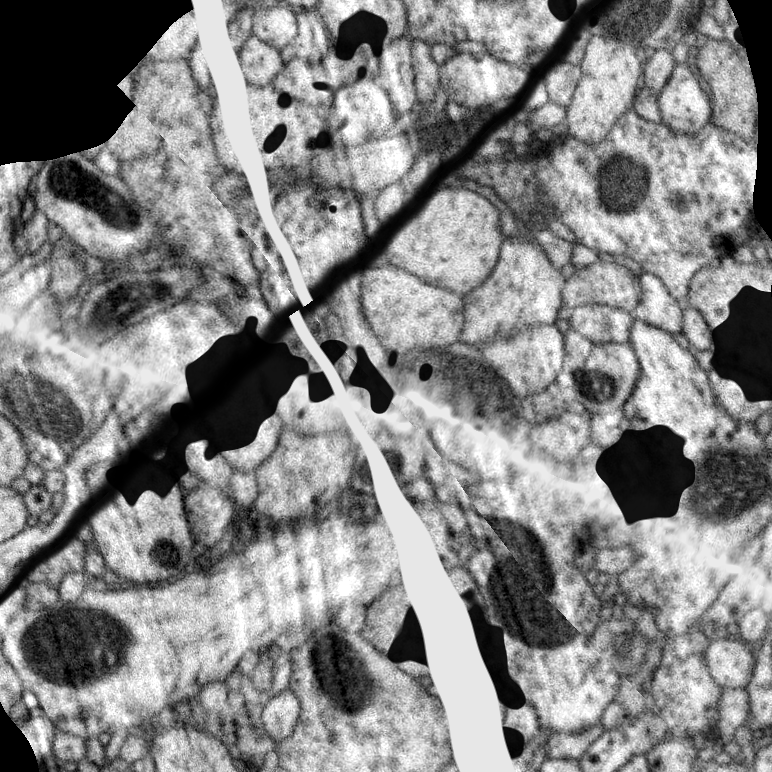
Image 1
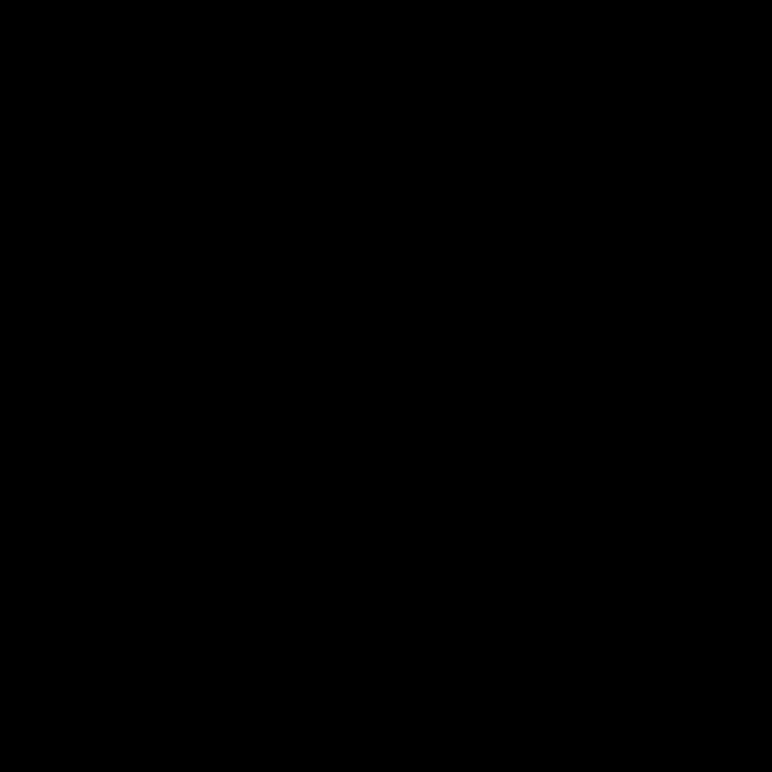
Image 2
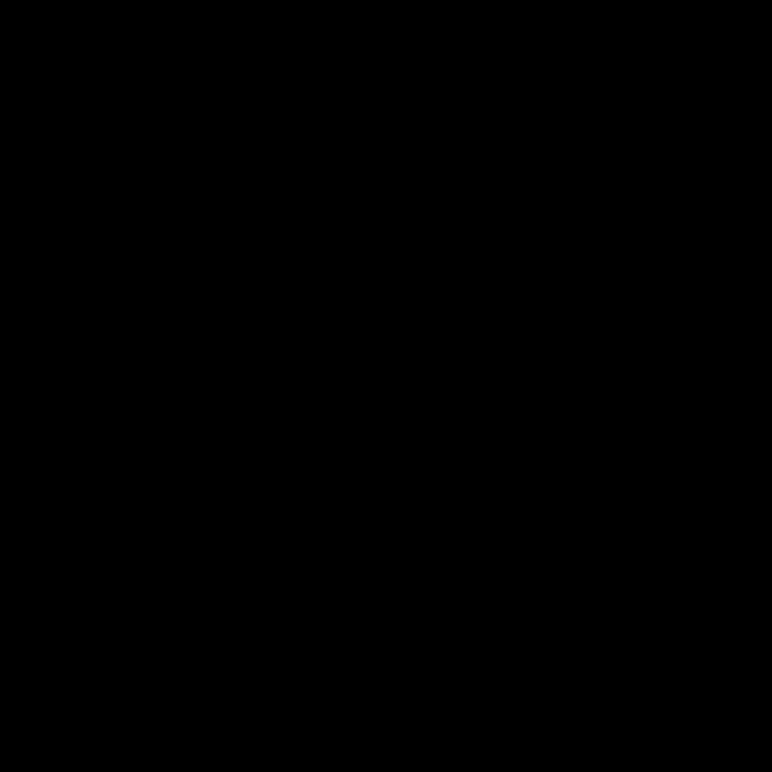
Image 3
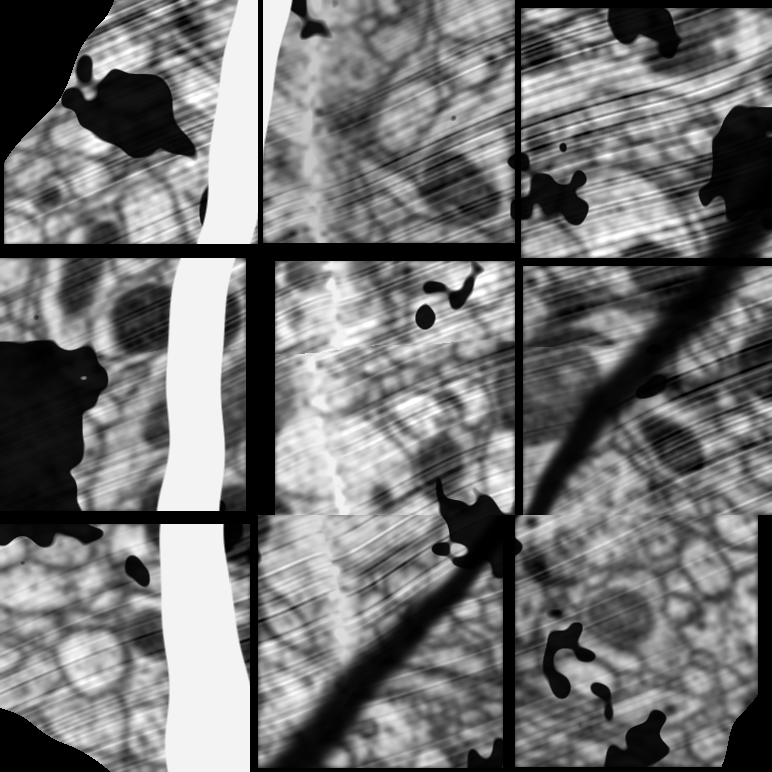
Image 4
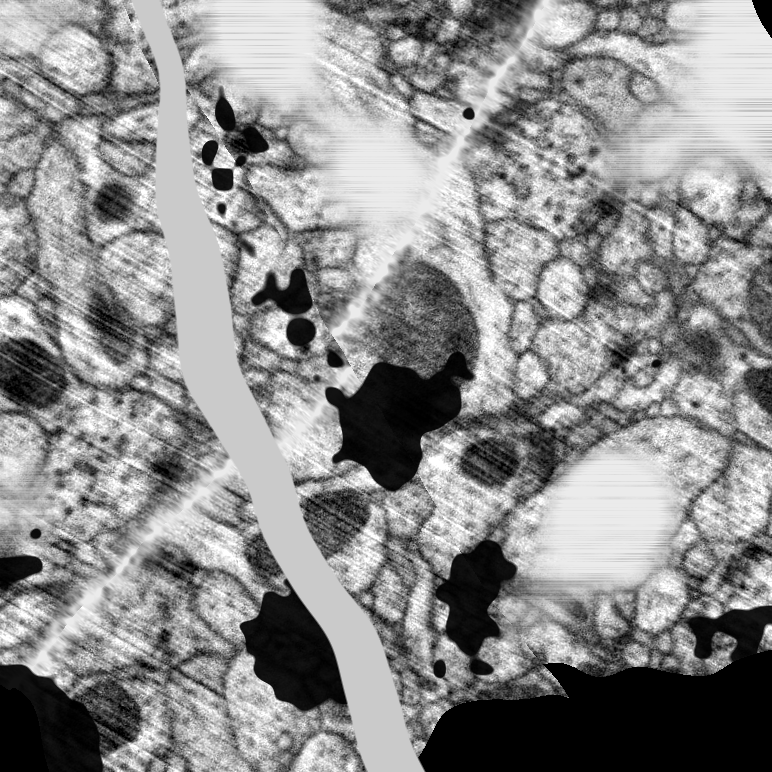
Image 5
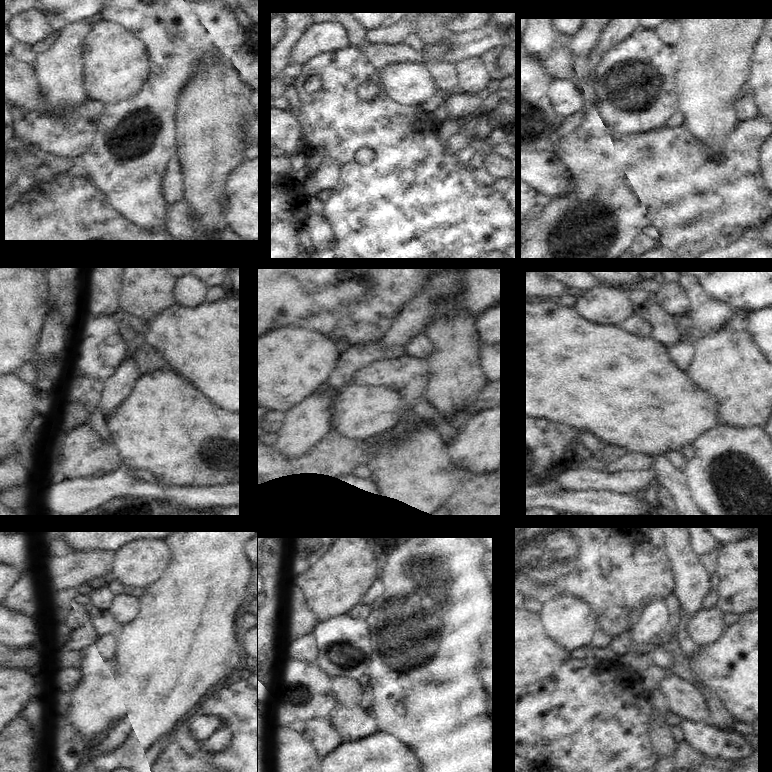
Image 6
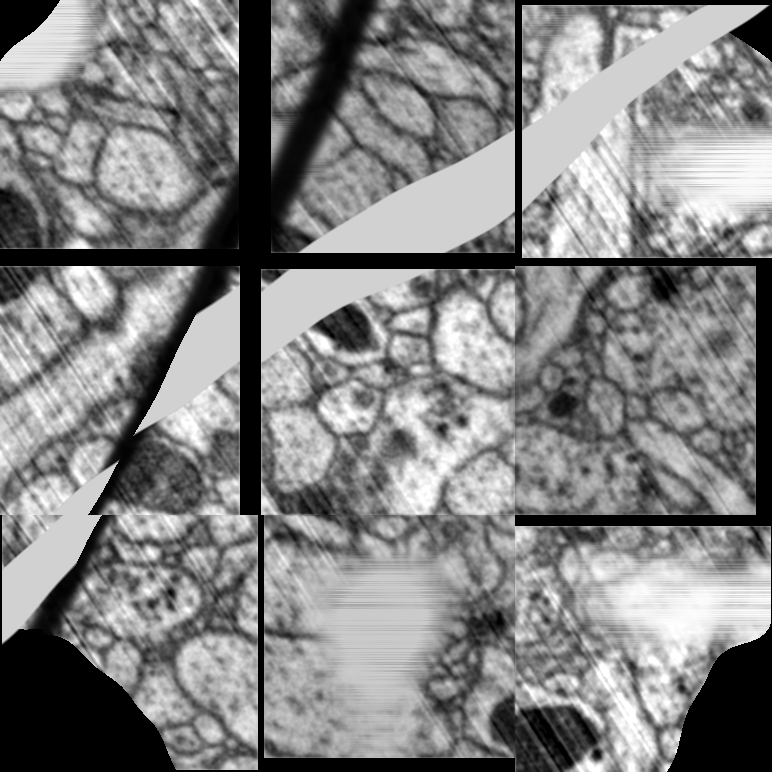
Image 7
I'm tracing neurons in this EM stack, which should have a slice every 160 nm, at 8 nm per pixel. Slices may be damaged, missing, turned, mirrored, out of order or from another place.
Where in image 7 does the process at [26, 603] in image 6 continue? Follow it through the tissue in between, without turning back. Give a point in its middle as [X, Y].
[405, 107]

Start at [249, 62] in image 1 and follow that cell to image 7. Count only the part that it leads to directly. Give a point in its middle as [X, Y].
[38, 136]

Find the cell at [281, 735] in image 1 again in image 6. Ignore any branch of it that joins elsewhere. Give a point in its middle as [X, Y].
[570, 623]

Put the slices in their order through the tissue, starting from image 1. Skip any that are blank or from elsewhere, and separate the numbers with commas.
1, 4, 5, 6, 7

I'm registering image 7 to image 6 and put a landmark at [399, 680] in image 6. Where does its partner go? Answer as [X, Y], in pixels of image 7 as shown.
[422, 413]

